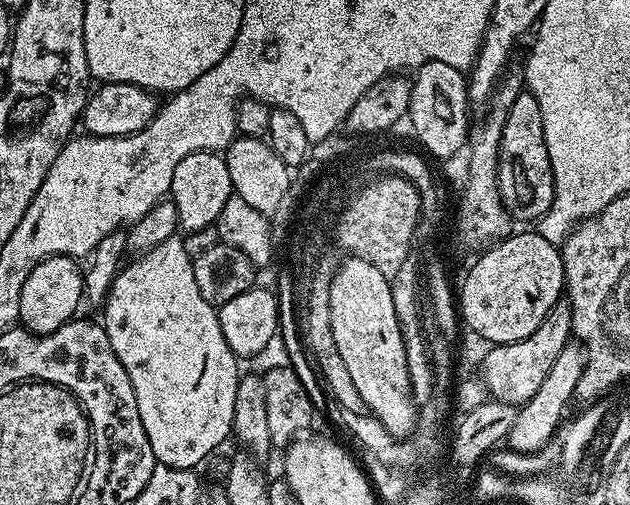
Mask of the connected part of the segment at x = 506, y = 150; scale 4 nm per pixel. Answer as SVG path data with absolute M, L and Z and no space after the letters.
M524 90L517 94L509 114L505 118L505 130L501 134L499 165L497 166L499 193L512 221L538 222L553 206L555 183L553 166L549 162L549 150L545 146L545 126L541 126L541 106L533 94Z

